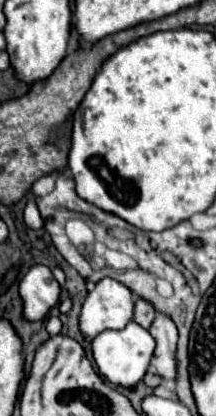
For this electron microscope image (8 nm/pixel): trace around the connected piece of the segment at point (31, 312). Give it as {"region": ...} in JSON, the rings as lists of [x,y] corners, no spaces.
{"region":[[[32,266],[20,282],[20,296],[24,300],[24,318],[34,322],[42,320],[52,306],[58,304],[60,284],[48,266]]]}

